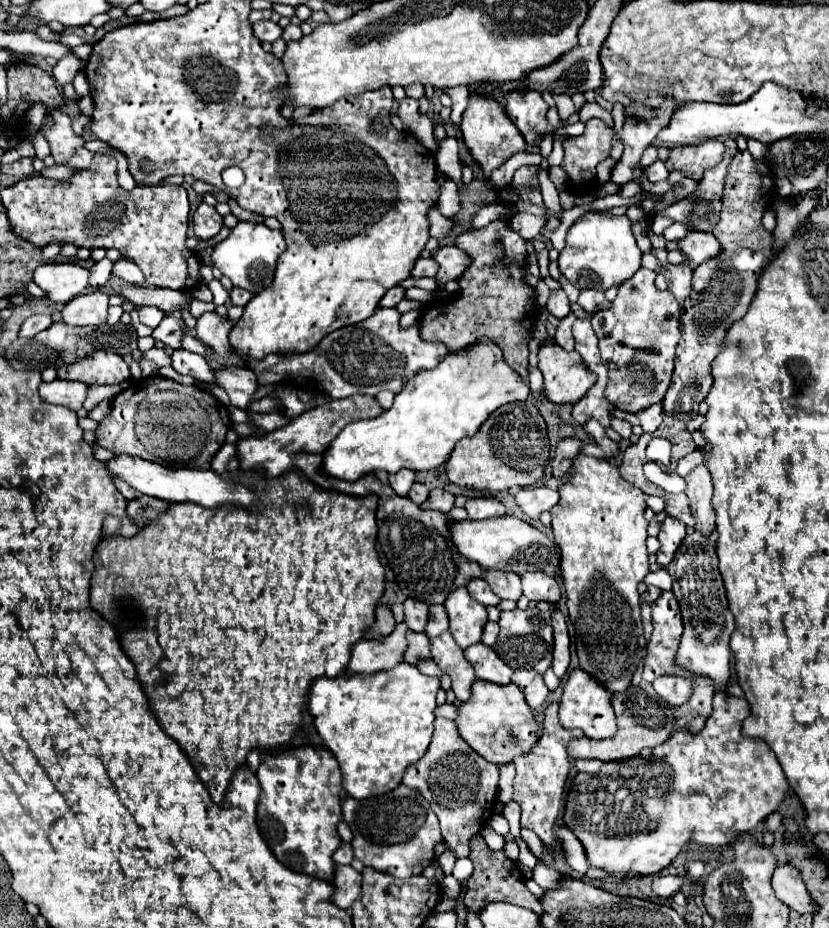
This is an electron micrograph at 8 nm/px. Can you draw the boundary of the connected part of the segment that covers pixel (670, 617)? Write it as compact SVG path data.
M663 592L659 600L651 604L653 608L653 636L645 656L645 672L641 688L653 694L653 680L661 674L685 674L675 664L677 646L683 634L681 612L673 592Z

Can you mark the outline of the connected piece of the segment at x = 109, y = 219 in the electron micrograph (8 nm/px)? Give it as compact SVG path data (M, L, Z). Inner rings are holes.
M93 154L91 168L75 170L69 180L51 180L33 176L1 190L1 202L7 208L11 230L43 248L51 242L73 244L77 248L117 248L133 258L145 274L145 284L189 292L199 282L201 262L185 246L189 224L189 200L183 186L133 188L131 192L117 184L117 162L109 154ZM53 200L63 210L53 210ZM179 282L179 284L169 284Z

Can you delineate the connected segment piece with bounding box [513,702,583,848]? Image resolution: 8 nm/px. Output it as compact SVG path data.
M551 702L545 710L545 718L543 718L543 732L541 738L537 740L535 748L531 748L531 752L527 752L525 756L519 756L513 760L517 774L515 774L515 794L513 800L519 802L521 806L521 826L533 830L547 848L557 846L557 816L561 810L561 798L563 798L563 786L565 780L569 776L569 756L567 756L567 744L571 738L583 736L583 732L579 732L579 728L575 730L567 730L559 724L559 716L557 716L557 702Z

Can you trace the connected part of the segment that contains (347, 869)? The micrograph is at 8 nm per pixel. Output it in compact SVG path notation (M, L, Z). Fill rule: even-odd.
M337 866L331 884L335 888L331 902L343 910L349 910L361 896L361 874L353 870L353 866Z

